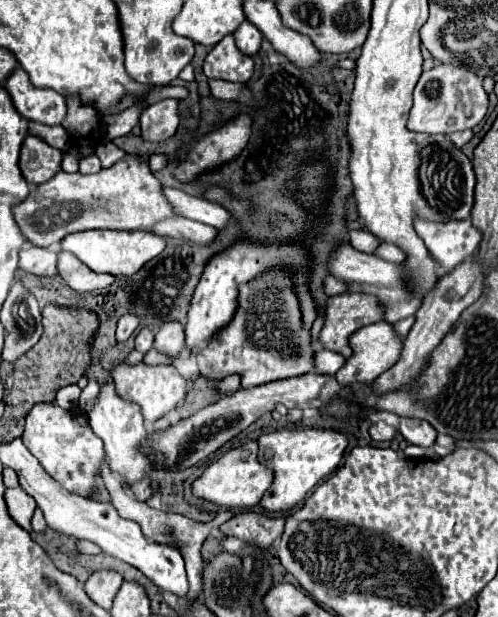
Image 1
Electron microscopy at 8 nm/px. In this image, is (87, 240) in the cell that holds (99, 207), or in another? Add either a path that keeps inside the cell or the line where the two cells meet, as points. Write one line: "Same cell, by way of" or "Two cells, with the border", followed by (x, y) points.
Two cells, with the border (61, 243), (68, 235), (71, 235), (72, 233), (79, 233), (82, 231), (151, 231)

